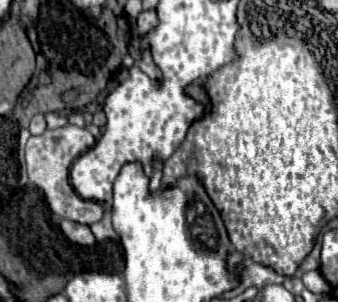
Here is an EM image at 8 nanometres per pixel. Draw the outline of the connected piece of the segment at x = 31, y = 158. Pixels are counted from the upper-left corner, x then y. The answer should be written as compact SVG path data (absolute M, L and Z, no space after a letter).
M66 123L64 127L52 129L52 131L44 131L42 135L32 135L26 143L26 171L30 181L44 191L46 203L50 207L50 211L62 219L70 219L82 225L92 225L96 221L102 219L104 209L96 203L96 201L86 201L82 199L74 187L70 185L70 167L72 163L86 153L90 147L94 147L96 139L88 129L76 127Z

